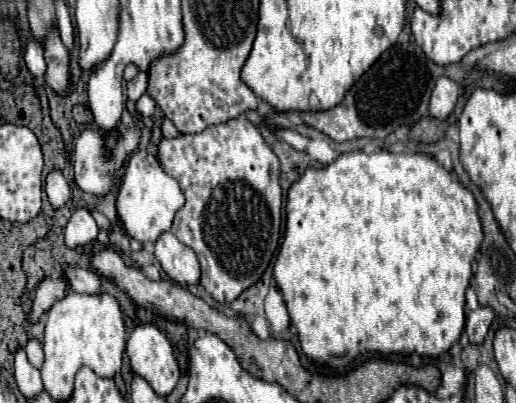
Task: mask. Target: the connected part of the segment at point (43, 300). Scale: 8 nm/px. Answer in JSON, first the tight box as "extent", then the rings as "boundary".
{"extent":[30,277,66,321],"boundary":[[[58,277],[58,279],[44,279],[40,285],[38,285],[38,291],[36,291],[36,297],[34,297],[34,303],[32,303],[32,311],[30,311],[30,321],[38,321],[56,301],[60,301],[64,295],[66,295],[66,279],[64,277]]]}

